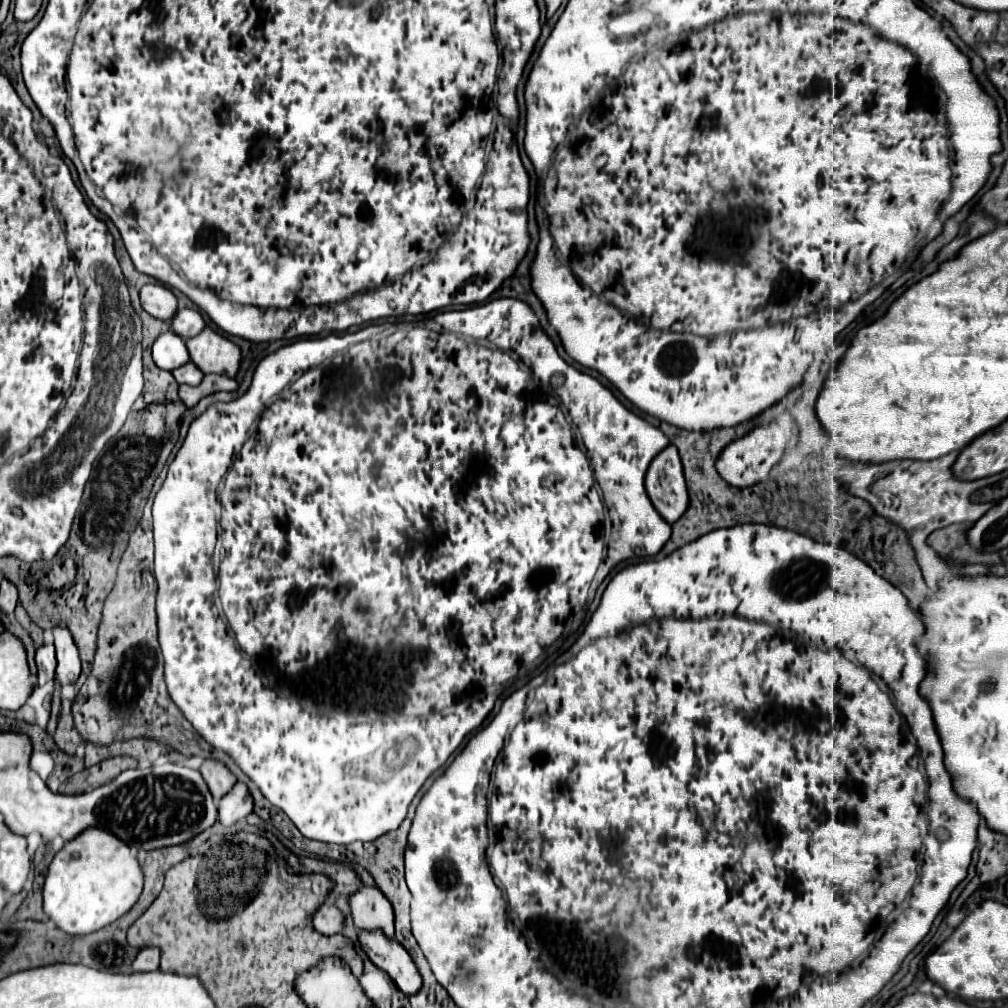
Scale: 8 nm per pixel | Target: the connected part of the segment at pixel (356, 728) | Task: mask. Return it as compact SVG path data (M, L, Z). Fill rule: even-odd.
M495 299L469 309L439 313L437 319L443 333L425 327L411 327L379 333L375 337L369 333L367 339L361 339L359 331L357 335L329 335L313 341L299 339L269 353L259 361L251 387L241 397L229 403L213 403L207 413L193 419L183 447L169 465L163 487L157 491L152 506L153 572L159 587L159 645L165 657L165 683L173 703L177 703L185 719L211 747L227 753L239 765L265 799L279 807L303 837L323 843L349 845L353 841L375 841L377 837L395 831L403 823L409 803L427 777L445 765L461 741L483 723L495 703L487 699L489 703L485 705L485 695L471 701L459 699L469 699L475 691L513 679L523 663L533 663L543 649L563 633L563 623L573 611L589 606L585 603L593 601L597 588L619 562L629 557L653 557L671 537L671 525L657 513L645 491L647 467L653 457L669 445L669 439L661 429L623 407L597 379L565 363L525 301ZM509 353L517 353L531 373L527 369L523 371ZM553 377L563 377L563 383L553 385ZM559 401L569 409L573 423L579 427L589 459L577 441L573 441L575 433L559 411ZM603 501L609 509L613 529L609 551L601 561L605 549L601 535L605 519ZM219 506L223 559L215 578L211 557L217 541Z

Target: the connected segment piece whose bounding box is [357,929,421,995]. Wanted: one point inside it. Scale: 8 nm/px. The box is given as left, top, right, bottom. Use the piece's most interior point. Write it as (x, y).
(386, 953)

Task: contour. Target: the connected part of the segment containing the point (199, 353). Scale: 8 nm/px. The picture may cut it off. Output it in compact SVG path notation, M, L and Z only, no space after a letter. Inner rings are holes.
M205 327L197 337L187 339L187 349L191 361L203 373L235 377L241 363L241 349L229 339L215 333L211 327Z

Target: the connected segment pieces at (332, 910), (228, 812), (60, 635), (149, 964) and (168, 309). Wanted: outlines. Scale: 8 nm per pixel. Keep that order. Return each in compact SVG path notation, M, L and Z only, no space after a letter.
M321 905L313 913L313 927L323 935L335 935L343 927L343 915L333 905Z
M235 783L235 787L219 801L219 823L223 827L231 827L237 821L245 819L253 811L253 799L243 783Z
M63 627L53 629L55 635L55 649L57 649L57 681L59 685L71 685L77 681L81 673L79 651L71 639L71 633Z
M145 947L139 951L137 959L133 961L133 971L155 971L159 969L159 949Z
M147 283L141 287L141 305L143 309L163 321L169 321L177 311L177 299L165 285Z

